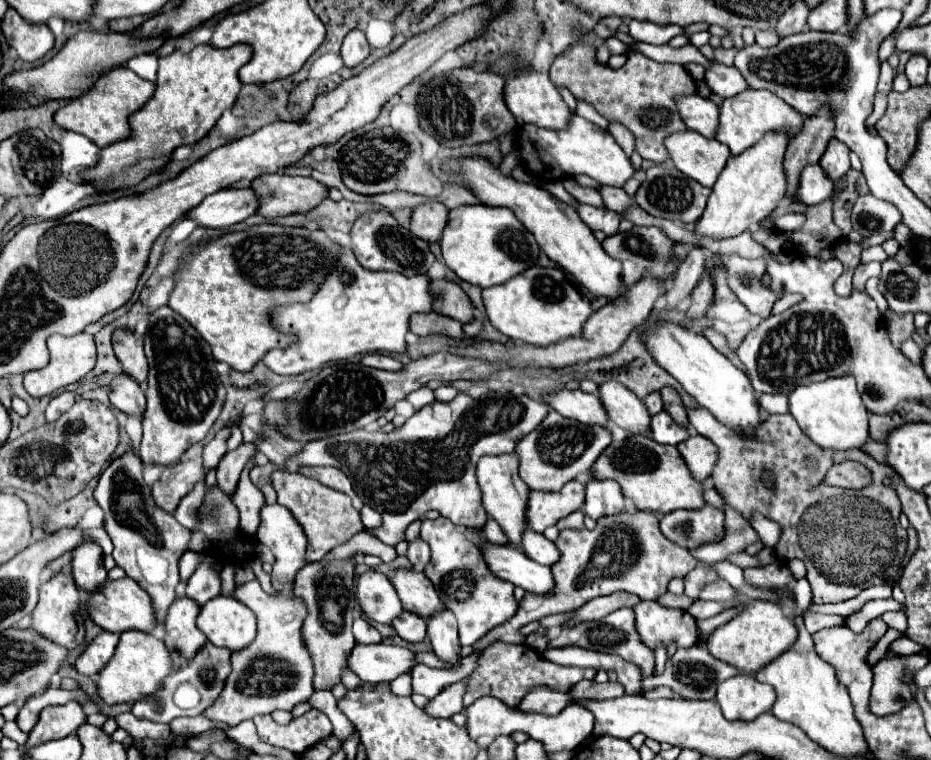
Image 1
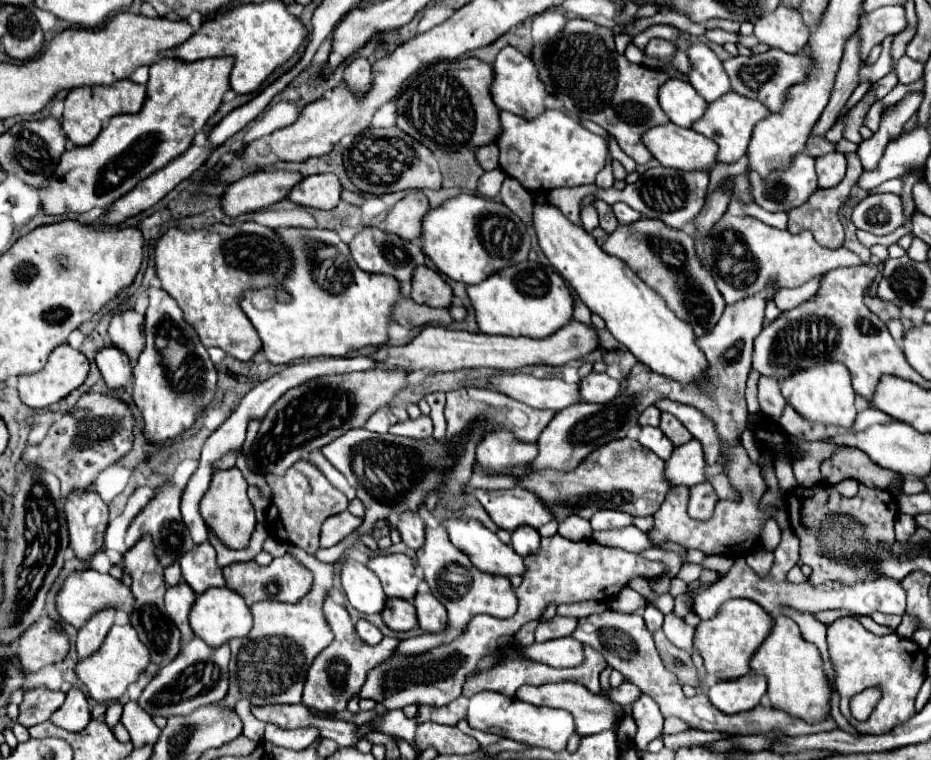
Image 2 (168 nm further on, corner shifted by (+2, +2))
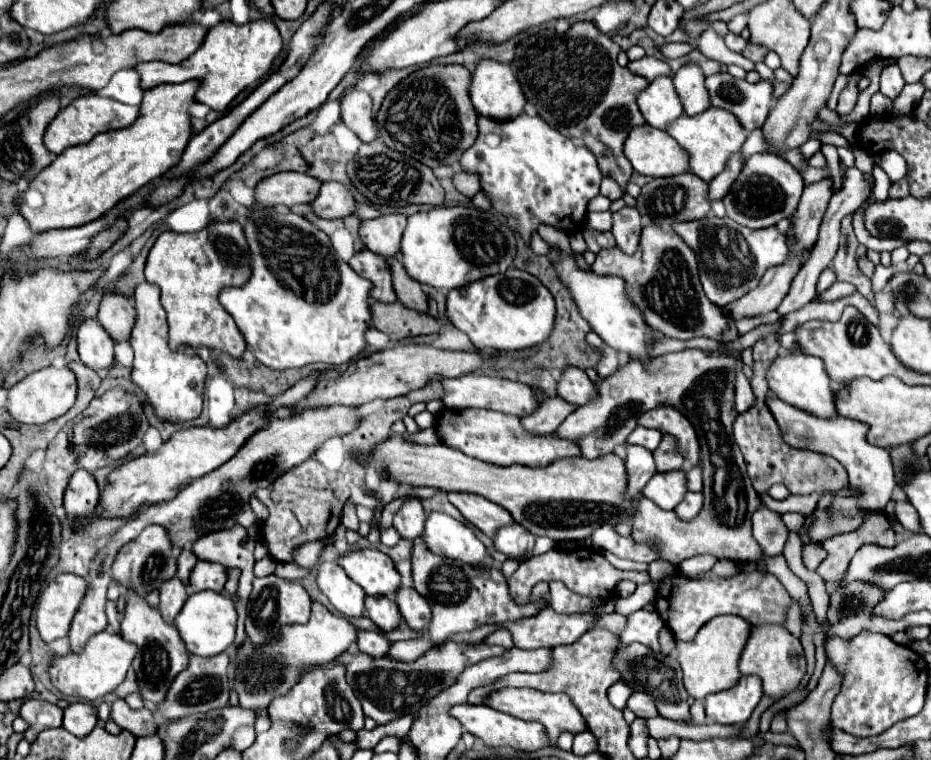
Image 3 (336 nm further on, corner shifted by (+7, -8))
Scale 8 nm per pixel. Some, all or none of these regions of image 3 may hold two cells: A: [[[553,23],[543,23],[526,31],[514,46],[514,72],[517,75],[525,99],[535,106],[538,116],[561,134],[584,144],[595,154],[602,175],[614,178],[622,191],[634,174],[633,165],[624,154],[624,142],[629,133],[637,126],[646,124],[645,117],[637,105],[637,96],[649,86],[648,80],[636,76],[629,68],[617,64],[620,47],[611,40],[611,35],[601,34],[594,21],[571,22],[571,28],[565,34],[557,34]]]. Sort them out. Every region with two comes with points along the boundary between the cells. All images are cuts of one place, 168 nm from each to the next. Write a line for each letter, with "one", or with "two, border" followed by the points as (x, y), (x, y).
A: one

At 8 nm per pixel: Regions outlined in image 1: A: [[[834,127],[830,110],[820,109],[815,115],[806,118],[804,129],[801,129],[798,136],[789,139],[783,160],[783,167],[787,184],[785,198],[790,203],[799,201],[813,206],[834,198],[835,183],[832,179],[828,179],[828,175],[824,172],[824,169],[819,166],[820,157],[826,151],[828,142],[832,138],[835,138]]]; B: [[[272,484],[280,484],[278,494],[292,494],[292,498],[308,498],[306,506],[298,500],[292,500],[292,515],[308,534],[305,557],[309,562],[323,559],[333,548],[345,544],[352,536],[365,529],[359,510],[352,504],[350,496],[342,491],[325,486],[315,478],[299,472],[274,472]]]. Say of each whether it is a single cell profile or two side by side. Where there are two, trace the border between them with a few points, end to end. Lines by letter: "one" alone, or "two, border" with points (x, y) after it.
A: two, border (818, 164), (808, 164), (801, 171), (795, 191), (795, 198), (797, 200)
B: one

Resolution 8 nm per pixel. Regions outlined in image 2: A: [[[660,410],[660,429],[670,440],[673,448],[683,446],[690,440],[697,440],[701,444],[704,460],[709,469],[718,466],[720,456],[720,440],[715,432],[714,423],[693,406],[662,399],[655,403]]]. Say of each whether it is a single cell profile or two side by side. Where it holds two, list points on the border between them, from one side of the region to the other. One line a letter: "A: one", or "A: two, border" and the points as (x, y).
A: two, border (661, 413), (671, 413), (693, 438)

